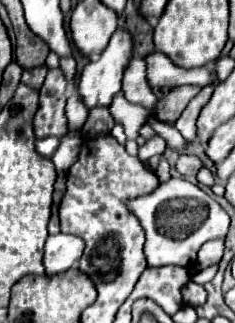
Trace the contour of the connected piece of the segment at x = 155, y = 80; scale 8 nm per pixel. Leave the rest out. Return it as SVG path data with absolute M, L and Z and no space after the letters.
M160 52L146 56L146 80L152 88L156 86L176 88L182 84L198 84L200 88L204 88L208 84L218 84L218 78L212 76L212 72L206 66L184 70L180 66L174 66L168 60L168 56L162 56Z

